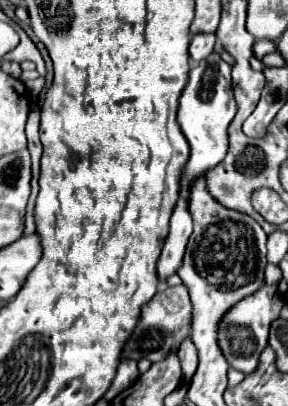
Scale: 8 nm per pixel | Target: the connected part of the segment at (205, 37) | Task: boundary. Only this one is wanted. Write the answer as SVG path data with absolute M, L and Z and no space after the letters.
M211 33L193 35L191 45L189 45L191 61L193 61L193 63L199 63L199 61L203 61L205 57L209 57L211 51L213 51L213 45L215 45L215 35L211 35Z

